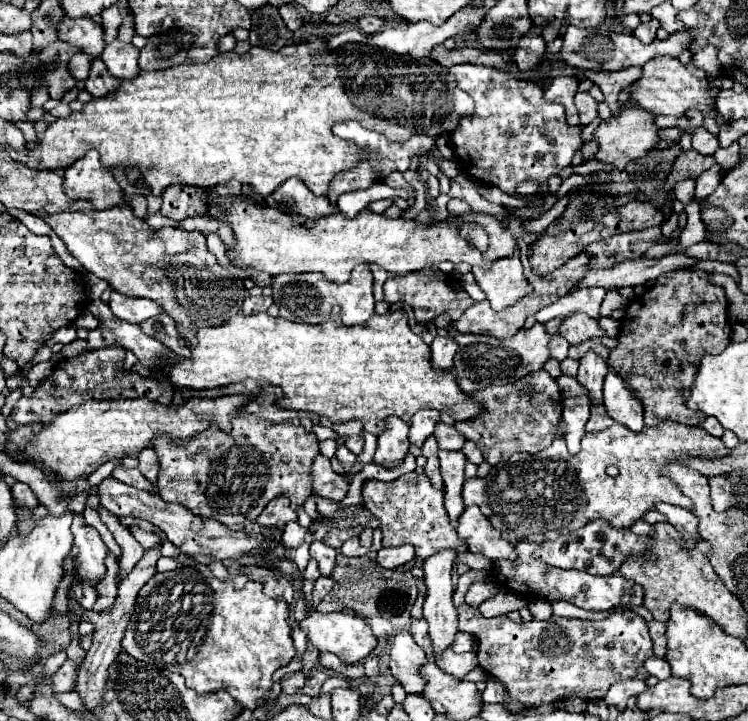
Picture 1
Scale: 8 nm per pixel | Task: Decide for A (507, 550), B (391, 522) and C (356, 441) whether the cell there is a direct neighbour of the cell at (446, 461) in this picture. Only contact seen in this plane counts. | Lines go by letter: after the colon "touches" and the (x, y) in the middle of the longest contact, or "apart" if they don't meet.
A: touches (459, 516)
B: touches (446, 510)
C: apart

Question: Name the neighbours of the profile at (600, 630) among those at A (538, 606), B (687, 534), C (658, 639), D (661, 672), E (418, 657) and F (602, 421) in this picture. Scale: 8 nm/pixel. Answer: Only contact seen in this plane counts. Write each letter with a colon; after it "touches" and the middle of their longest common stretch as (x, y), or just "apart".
A: touches (543, 619)
B: apart
C: touches (650, 637)
D: touches (643, 664)
E: apart
F: apart

